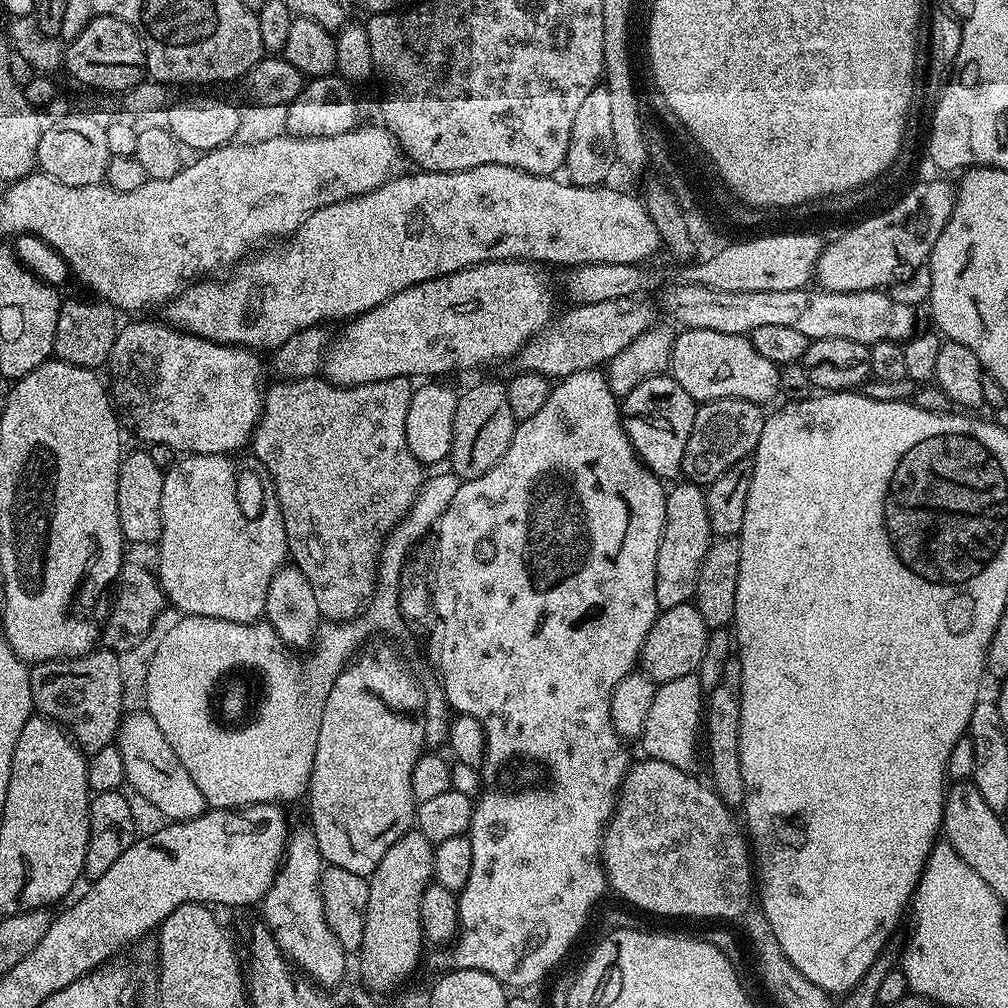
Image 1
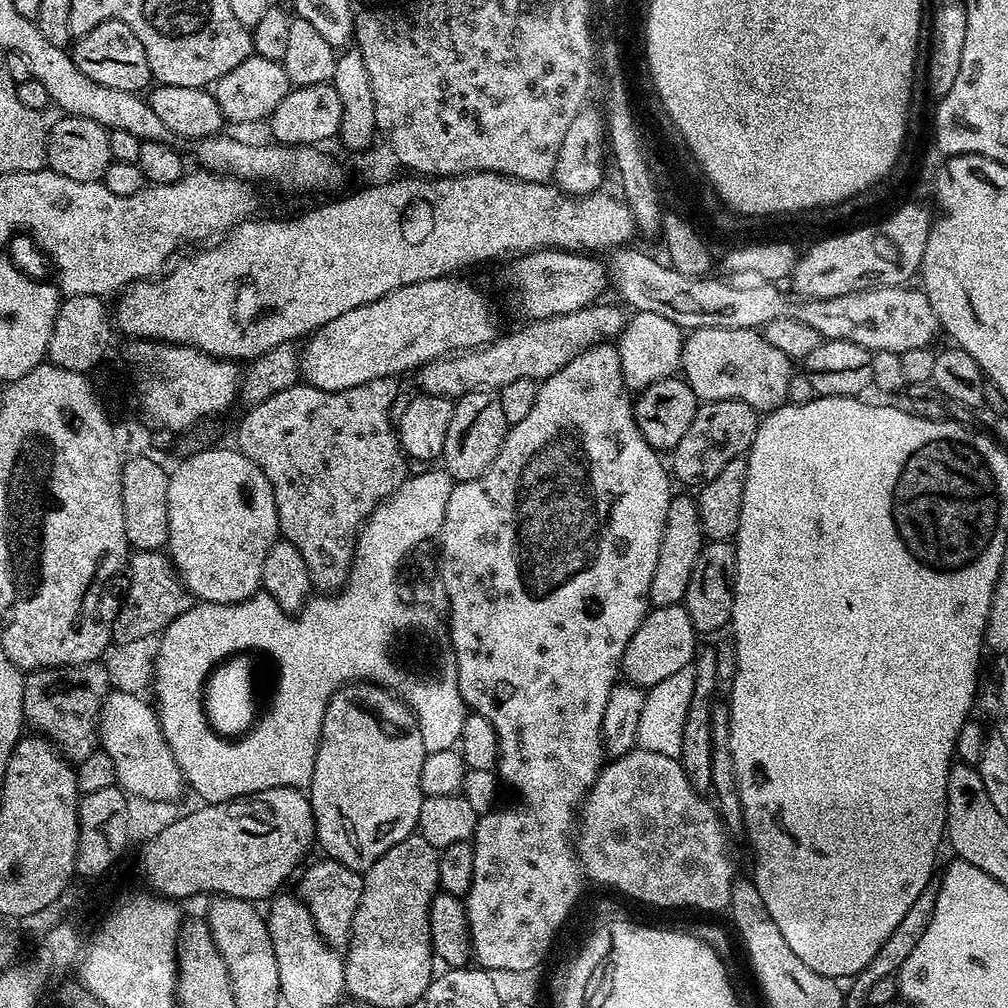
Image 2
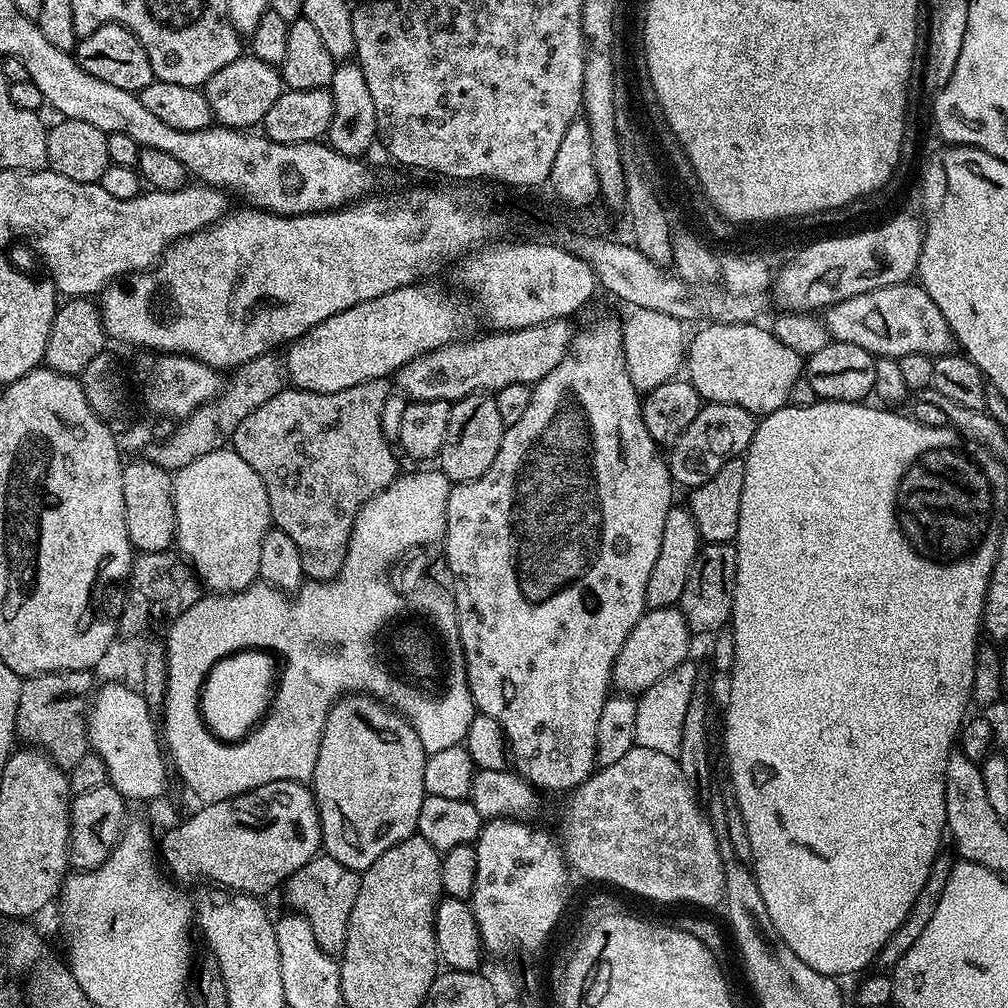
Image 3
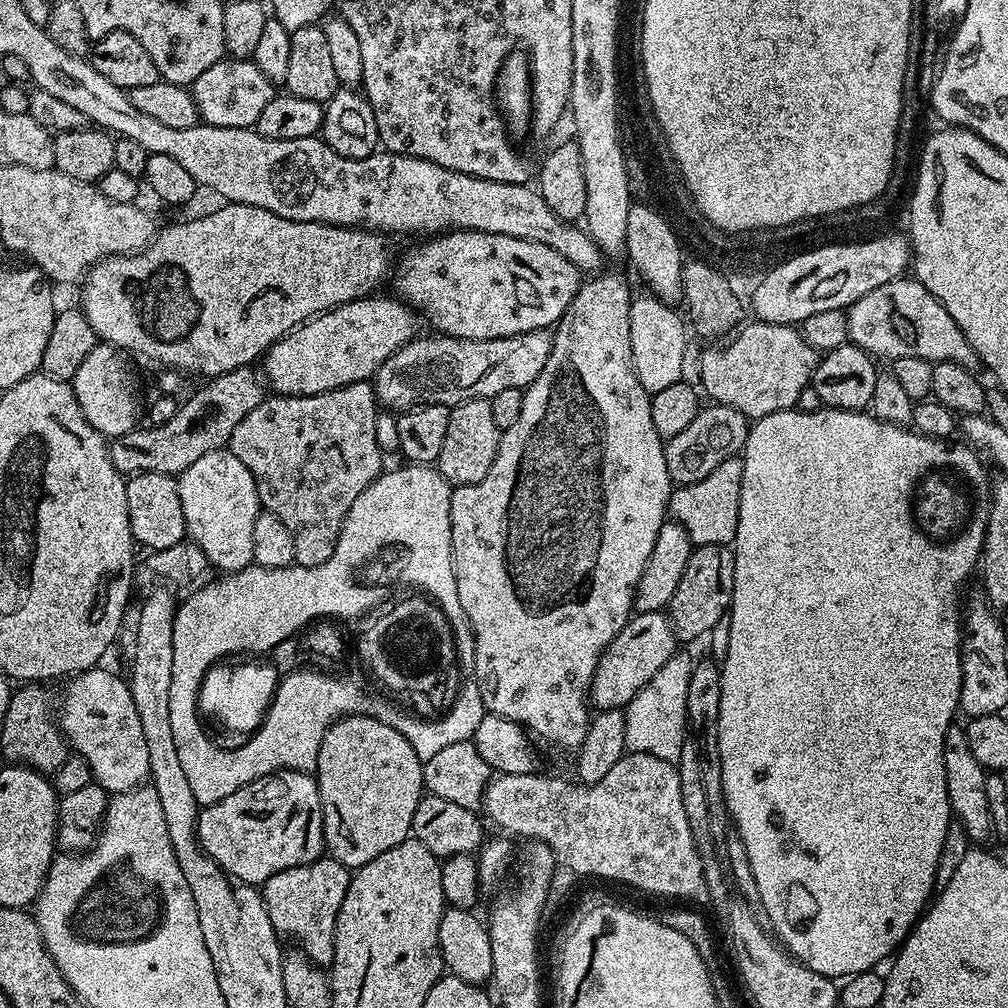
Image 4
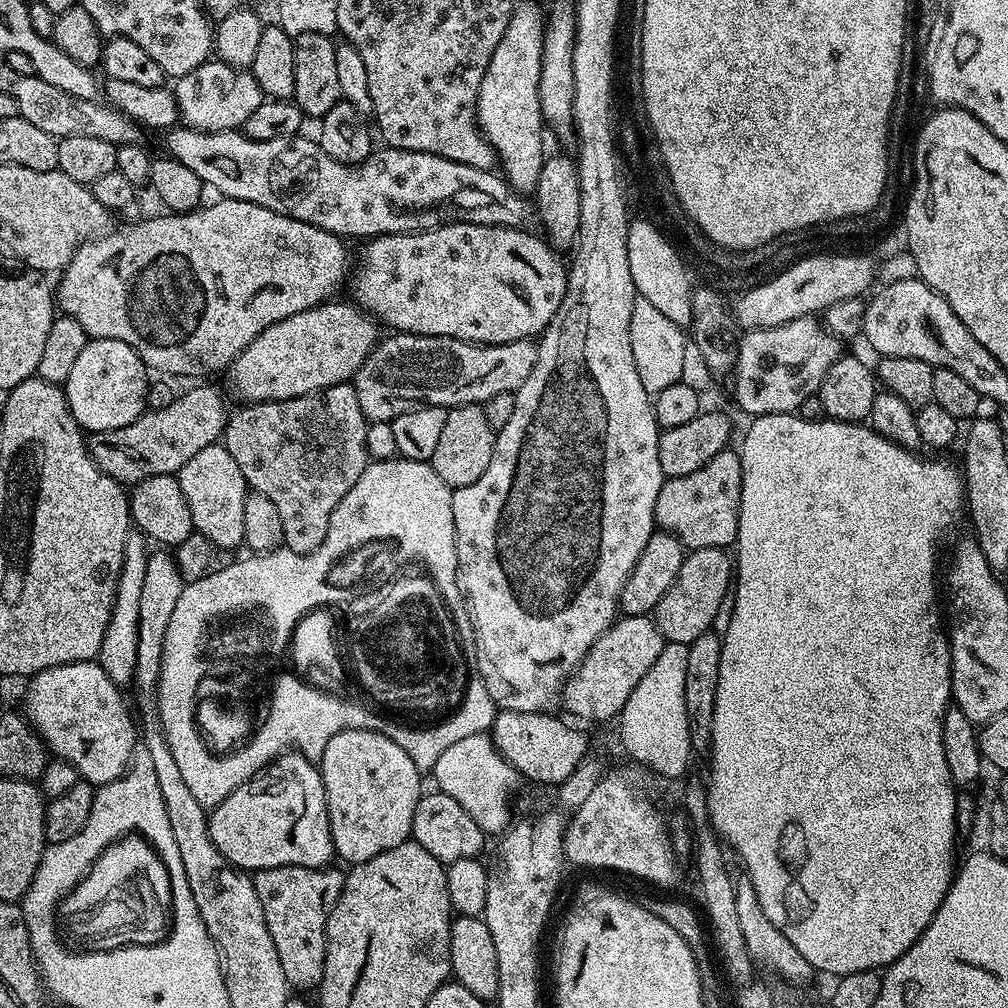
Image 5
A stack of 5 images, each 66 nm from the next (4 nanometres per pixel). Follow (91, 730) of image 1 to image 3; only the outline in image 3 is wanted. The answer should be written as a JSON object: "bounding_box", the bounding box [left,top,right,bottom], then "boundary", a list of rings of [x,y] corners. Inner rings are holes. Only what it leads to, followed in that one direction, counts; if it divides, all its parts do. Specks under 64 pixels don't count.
{"bounding_box":[14,671,94,774],"boundary":[[[91,671],[47,672],[41,676],[27,677],[20,686],[18,710],[16,711],[16,726],[14,729],[15,735],[20,735],[28,743],[25,745],[35,746],[39,751],[43,752],[49,760],[53,760],[66,774],[71,768],[78,766],[78,761],[86,758],[86,754],[90,751],[88,723],[86,721],[86,701],[89,699],[90,693],[94,688],[92,675]]]}

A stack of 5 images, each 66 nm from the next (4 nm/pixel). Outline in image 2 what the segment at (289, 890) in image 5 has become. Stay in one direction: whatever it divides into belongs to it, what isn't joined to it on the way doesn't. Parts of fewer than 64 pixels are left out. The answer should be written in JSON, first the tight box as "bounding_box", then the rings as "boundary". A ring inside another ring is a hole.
{"bounding_box":[298,858,363,953],"boundary":[[[320,858],[317,864],[306,868],[299,873],[301,876],[298,895],[310,910],[310,914],[318,926],[318,934],[322,934],[322,938],[335,952],[347,953],[350,934],[354,926],[354,914],[358,910],[358,902],[362,898],[363,875],[350,870],[350,866],[342,866],[336,860],[327,858]]]}

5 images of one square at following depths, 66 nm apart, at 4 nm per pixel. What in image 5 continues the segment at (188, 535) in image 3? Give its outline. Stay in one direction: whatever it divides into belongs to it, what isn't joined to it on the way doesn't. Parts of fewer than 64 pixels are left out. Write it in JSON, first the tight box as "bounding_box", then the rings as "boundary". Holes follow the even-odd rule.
{"bounding_box":[178,442,250,549],"boundary":[[[217,442],[206,446],[206,450],[198,450],[198,454],[180,468],[178,479],[182,494],[186,494],[186,506],[190,506],[193,529],[201,532],[217,549],[239,549],[244,543],[246,498],[250,489],[242,470],[238,470],[238,462],[230,458],[223,443]]]}

